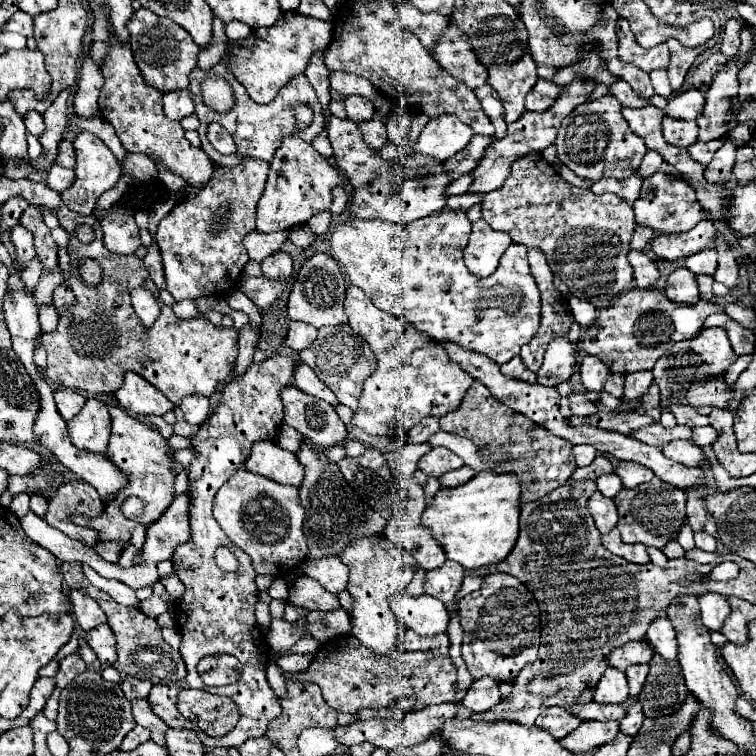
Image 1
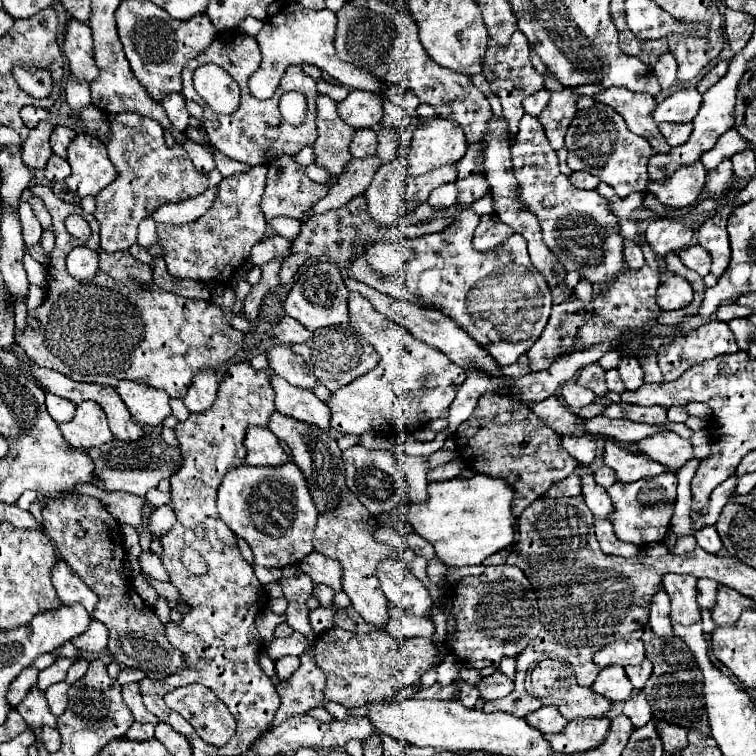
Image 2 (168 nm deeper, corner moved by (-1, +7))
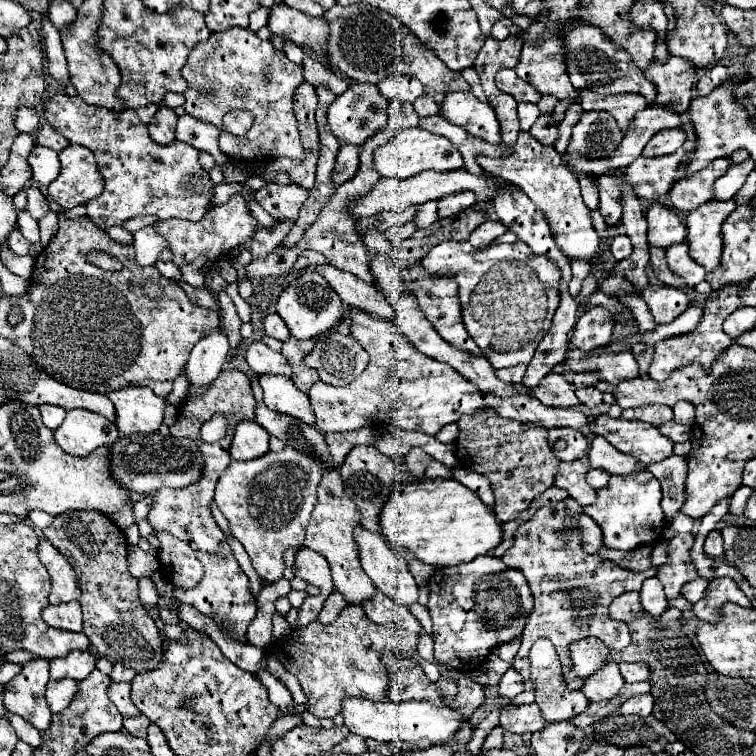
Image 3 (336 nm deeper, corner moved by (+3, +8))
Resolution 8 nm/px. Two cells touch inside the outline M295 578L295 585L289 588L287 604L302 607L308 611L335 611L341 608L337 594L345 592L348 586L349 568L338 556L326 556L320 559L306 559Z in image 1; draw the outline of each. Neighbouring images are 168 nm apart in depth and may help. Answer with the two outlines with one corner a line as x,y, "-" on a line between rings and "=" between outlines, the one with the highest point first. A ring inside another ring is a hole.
338,556
306,559
299,573
318,581
329,593
340,594
348,586
349,568
=
298,573
295,578
295,585
289,588
287,604
302,607
308,611
335,611
341,608
338,596
329,593
314,579

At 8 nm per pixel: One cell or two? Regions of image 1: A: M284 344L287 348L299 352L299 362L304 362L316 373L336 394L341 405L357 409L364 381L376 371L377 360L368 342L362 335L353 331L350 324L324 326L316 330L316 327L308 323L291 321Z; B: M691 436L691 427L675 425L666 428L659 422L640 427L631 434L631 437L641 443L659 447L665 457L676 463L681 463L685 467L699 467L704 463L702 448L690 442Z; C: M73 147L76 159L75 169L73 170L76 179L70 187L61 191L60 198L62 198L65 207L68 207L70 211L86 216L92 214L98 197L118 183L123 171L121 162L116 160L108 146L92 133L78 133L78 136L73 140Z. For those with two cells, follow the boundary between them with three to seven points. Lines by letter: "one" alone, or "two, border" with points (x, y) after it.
A: two, border (317, 330), (314, 341), (307, 348), (298, 351)
B: two, border (689, 441), (676, 439), (664, 444), (660, 448)
C: one

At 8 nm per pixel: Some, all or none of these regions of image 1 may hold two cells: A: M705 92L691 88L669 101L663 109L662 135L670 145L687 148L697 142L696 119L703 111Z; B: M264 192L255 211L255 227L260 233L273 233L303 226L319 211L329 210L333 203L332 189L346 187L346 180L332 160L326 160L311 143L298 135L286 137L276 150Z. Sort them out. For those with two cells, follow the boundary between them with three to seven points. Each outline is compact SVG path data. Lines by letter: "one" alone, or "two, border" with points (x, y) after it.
A: two, border (665, 116), (680, 119), (695, 121)
B: one

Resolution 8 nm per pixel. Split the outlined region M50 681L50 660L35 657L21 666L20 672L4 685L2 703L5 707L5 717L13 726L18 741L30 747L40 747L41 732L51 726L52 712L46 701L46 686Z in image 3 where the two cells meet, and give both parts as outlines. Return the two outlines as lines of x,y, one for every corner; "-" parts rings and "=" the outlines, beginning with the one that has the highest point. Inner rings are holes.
35,657
21,666
20,672
4,685
2,703
5,709
19,715
26,722
31,723
38,731
51,726
52,712
46,701
46,686
50,681
50,660
=
5,710
6,719
8,719
10,726
13,726
15,733
18,737
18,741
29,745
30,747
40,747
42,738
41,732
37,728
33,727
31,723
26,722
25,719

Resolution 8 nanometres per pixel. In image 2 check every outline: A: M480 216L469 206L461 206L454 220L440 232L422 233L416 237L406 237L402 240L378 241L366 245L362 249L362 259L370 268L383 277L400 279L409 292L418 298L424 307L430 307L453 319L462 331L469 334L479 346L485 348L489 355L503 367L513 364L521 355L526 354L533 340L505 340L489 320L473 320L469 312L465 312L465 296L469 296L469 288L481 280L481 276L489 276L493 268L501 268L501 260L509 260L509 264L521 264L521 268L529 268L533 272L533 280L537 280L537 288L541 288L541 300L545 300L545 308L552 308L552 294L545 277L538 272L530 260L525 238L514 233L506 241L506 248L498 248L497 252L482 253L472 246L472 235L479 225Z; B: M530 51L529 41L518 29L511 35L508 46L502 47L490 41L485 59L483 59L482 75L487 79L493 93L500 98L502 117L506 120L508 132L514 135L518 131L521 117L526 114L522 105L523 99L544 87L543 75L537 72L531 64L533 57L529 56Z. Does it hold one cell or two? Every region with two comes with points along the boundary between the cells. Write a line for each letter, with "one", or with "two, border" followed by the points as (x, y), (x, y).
A: one
B: one

